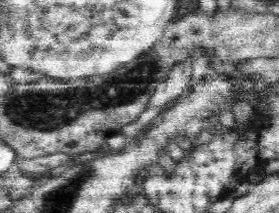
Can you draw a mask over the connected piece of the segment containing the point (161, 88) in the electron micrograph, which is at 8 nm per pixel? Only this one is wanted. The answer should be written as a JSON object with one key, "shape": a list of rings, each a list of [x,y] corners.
{"shape":[[[189,59],[172,66],[169,76],[159,84],[154,95],[150,97],[148,108],[168,105],[188,91],[192,76],[192,60]]]}

